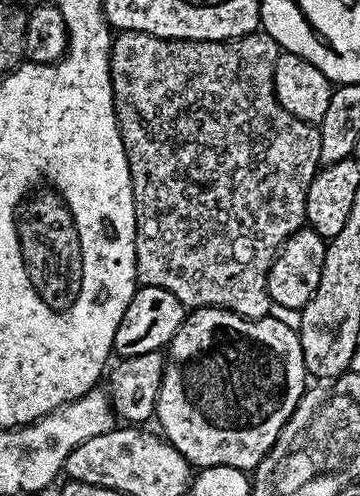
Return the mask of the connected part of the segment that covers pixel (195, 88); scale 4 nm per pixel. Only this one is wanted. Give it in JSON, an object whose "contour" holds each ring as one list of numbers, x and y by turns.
{"contour":[[123,30,110,43,110,79,114,93,114,111,118,131,130,169,136,216,136,272,141,285,164,288,188,308,231,310,242,318,265,318,272,303,266,287,266,277,274,257,286,239,303,229,306,221,308,188,320,169,320,132,313,122,305,122,280,104,274,91,274,65,280,47,264,32,229,38,226,42,197,42,187,38,157,38,139,30]]}

